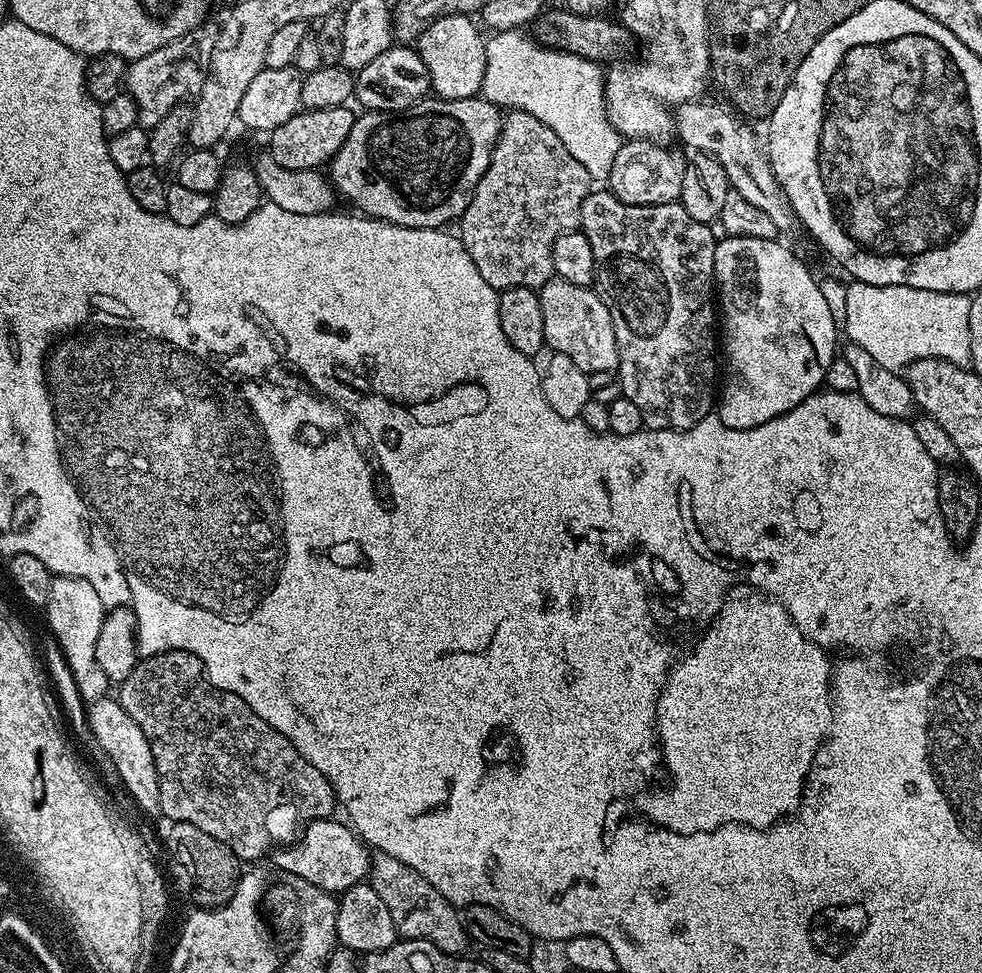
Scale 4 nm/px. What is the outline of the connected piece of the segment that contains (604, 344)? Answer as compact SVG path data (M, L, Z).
M559 278L547 280L539 289L544 323L544 343L552 352L566 354L578 370L586 373L616 372L620 366L618 342L614 334L614 322L610 310L592 288L574 286Z

